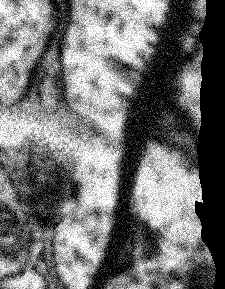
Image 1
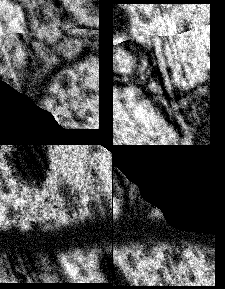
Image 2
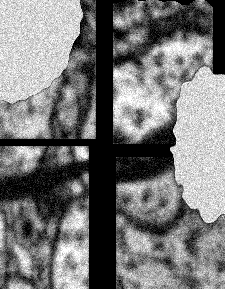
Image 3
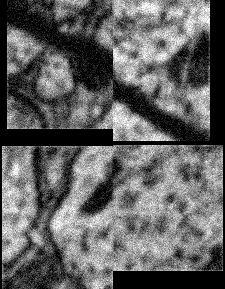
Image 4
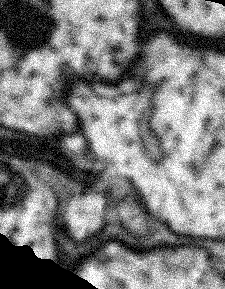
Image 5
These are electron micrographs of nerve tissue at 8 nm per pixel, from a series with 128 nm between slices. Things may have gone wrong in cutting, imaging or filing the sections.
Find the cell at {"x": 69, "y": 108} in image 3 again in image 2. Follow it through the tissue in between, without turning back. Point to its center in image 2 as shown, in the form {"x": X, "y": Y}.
{"x": 120, "y": 60}

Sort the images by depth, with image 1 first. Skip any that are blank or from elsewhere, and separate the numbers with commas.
1, 5, 4, 2, 3

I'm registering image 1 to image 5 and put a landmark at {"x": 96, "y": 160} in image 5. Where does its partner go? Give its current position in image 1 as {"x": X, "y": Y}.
{"x": 99, "y": 133}

